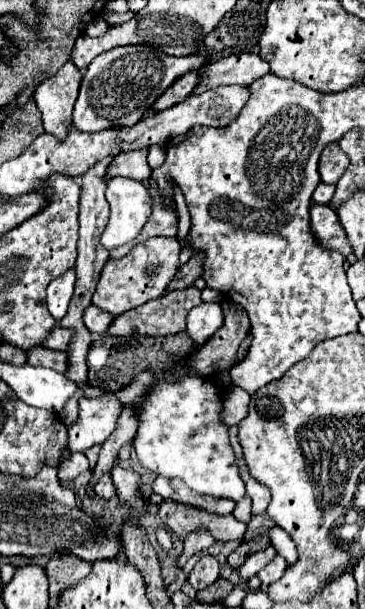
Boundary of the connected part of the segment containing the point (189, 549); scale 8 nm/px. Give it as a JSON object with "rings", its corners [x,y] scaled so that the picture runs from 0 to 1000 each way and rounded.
{"rings":[[[548,869],[548,872],[521,877],[504,888],[507,893],[499,911],[485,918],[488,931],[499,934],[521,915],[567,901],[586,890],[589,885],[564,872],[564,869]]]}

